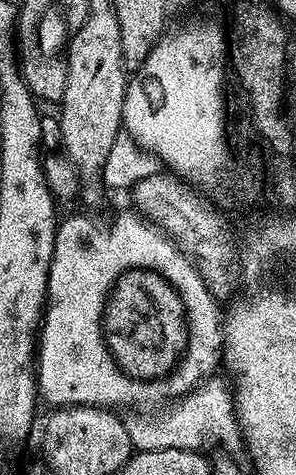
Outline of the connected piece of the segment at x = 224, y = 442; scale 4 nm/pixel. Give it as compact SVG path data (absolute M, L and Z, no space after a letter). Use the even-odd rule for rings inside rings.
M213 376L208 379L207 384L202 384L192 390L183 398L178 398L156 412L133 412L130 419L125 423L127 432L131 436L131 444L134 451L158 450L159 448L183 448L184 450L204 451L208 442L214 442L229 452L237 452L242 449L243 435L241 427L237 425L237 411L235 409L235 394L232 389L225 387L226 379Z

